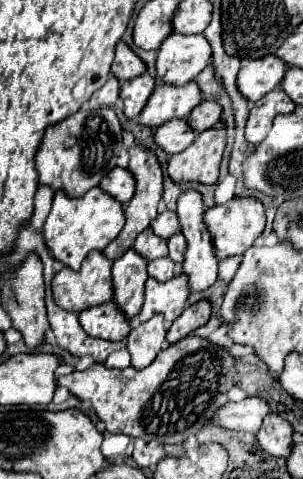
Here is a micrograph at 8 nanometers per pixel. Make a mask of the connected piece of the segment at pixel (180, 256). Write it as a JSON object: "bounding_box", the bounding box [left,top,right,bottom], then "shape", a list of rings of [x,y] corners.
{"bounding_box":[168,232,186,264],"shape":[[[182,232],[174,234],[174,236],[168,240],[168,248],[170,248],[170,254],[168,254],[168,256],[170,256],[174,262],[182,264],[182,262],[184,262],[184,248],[186,248],[186,244],[184,244],[184,234],[182,234]]]}

